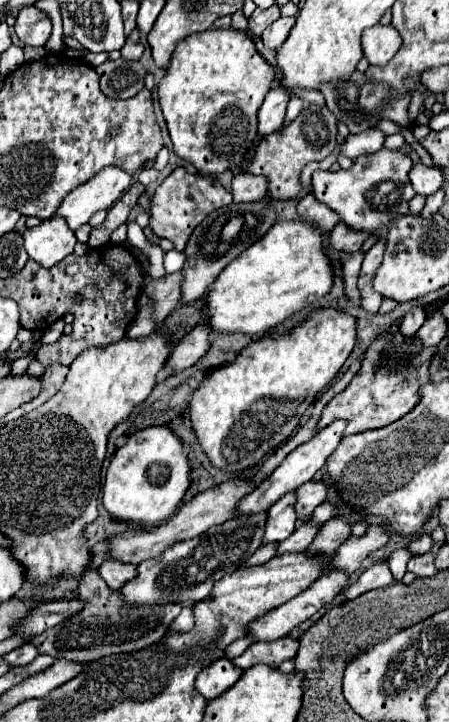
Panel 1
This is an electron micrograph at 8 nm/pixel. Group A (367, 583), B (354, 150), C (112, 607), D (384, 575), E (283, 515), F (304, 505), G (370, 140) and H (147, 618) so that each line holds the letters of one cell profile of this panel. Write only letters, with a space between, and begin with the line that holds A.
A D
B G
C H
E
F

